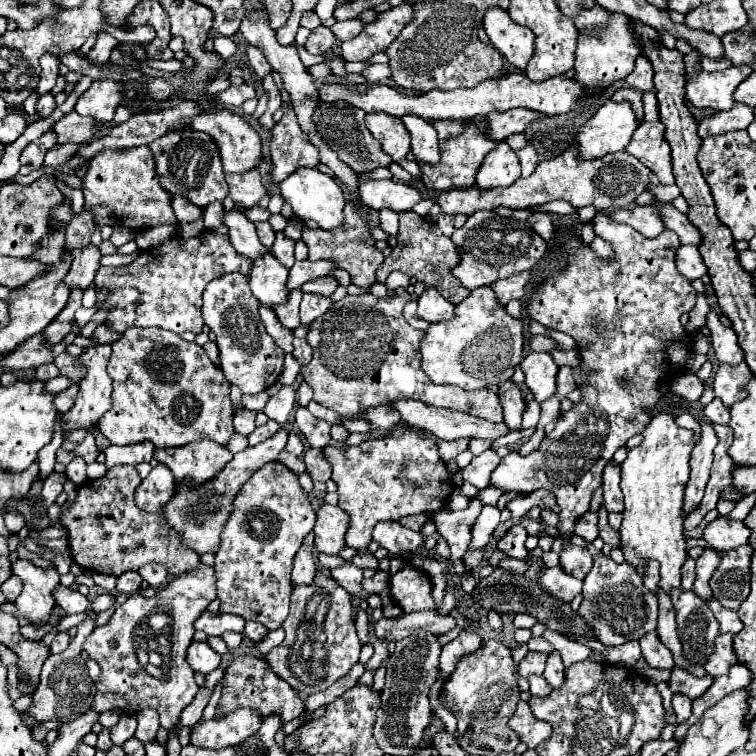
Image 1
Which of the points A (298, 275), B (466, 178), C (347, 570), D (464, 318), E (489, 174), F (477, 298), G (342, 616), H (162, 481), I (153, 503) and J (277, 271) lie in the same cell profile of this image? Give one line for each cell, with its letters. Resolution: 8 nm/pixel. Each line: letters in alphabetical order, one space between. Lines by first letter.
A
B
C
D F
E
G
H I
J

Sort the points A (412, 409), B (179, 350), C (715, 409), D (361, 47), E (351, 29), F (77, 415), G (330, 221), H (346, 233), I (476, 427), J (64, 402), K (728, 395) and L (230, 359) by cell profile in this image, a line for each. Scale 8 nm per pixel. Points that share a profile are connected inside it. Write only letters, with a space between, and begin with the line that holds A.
A I
B
C
D
E
F
G
H
J
K
L

